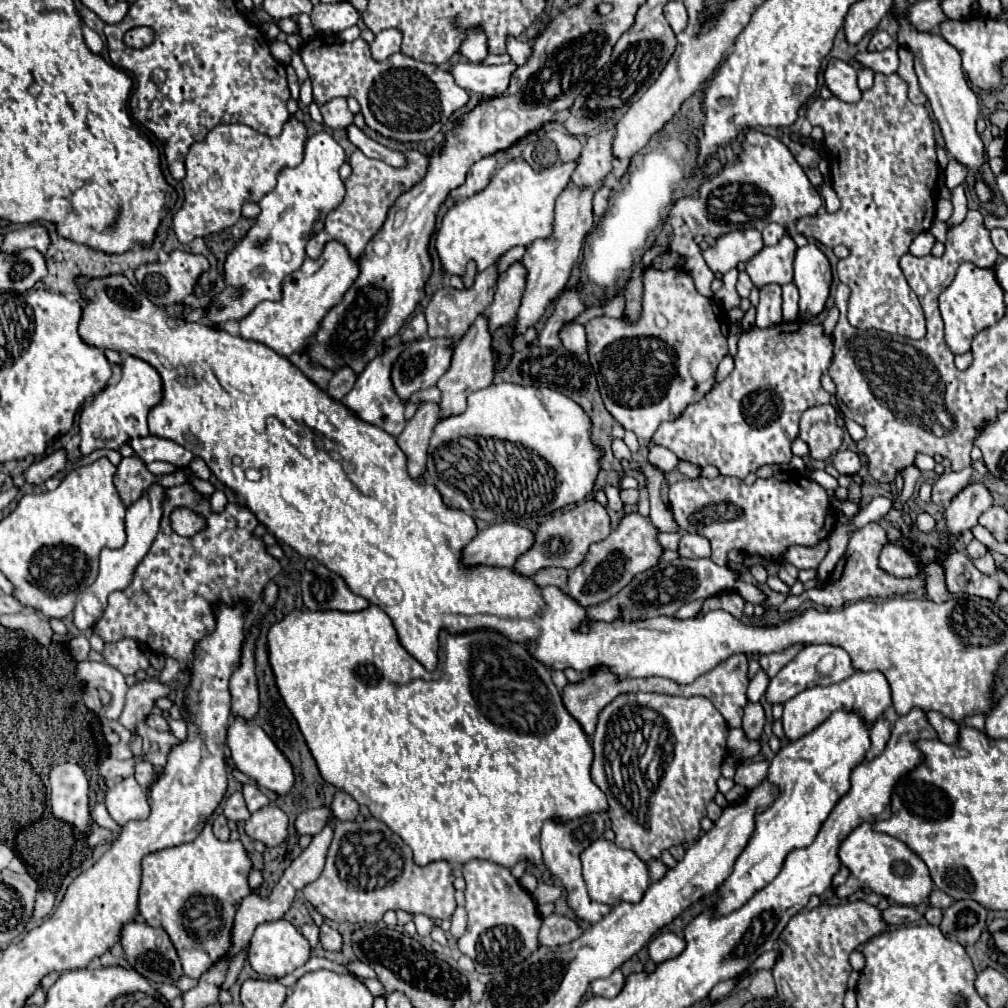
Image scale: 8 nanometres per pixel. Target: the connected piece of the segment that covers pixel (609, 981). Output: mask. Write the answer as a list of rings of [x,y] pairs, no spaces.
[[[615,970],[609,978],[601,978],[601,980],[595,980],[591,982],[591,990],[593,994],[597,996],[605,996],[605,998],[613,998],[621,992],[625,984],[625,976],[621,974],[621,970]]]

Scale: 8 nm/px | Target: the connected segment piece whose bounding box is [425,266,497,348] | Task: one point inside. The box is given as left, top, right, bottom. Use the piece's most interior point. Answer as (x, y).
(461, 307)

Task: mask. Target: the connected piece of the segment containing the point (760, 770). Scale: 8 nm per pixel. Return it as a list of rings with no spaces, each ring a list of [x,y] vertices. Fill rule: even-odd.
[[[753,762],[753,764],[745,764],[745,766],[739,766],[737,768],[737,774],[735,774],[735,782],[745,786],[745,788],[755,788],[757,784],[763,782],[765,774],[767,774],[767,768],[769,768],[769,762]]]

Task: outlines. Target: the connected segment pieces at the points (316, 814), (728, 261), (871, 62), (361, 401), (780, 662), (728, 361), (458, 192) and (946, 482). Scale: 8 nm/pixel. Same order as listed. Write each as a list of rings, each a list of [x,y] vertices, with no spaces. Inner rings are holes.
[[[317,808],[317,810],[305,810],[301,816],[295,818],[295,830],[297,834],[309,834],[315,836],[323,830],[327,820],[331,818],[331,812],[327,808]]]
[[[749,228],[719,236],[715,244],[703,252],[703,258],[713,272],[725,274],[727,270],[735,268],[739,262],[751,260],[761,248],[763,248],[761,232]]]
[[[887,48],[883,52],[863,52],[857,54],[857,62],[863,66],[881,72],[881,74],[895,74],[899,68],[899,56],[895,48]]]
[[[403,346],[391,348],[391,350],[385,350],[383,354],[379,354],[375,360],[371,360],[367,364],[367,368],[357,376],[357,382],[355,382],[353,390],[347,396],[343,396],[343,400],[341,400],[343,406],[347,406],[357,418],[361,418],[363,422],[369,422],[369,424],[375,424],[375,426],[383,428],[391,436],[399,436],[403,432],[403,428],[405,428],[405,418],[403,418],[405,404],[395,394],[391,378],[389,378],[391,364],[399,356],[401,350],[403,350]]]
[[[797,644],[797,646],[791,646],[787,650],[783,650],[781,654],[765,654],[765,656],[759,656],[759,664],[761,664],[761,670],[767,674],[767,678],[773,678],[777,676],[777,672],[789,662],[795,658],[795,654],[801,650],[803,646]]]
[[[725,356],[717,368],[717,374],[715,374],[715,384],[719,384],[721,380],[725,380],[725,376],[733,370],[733,358],[731,356]]]
[[[487,156],[487,158],[481,158],[479,162],[475,162],[467,174],[467,182],[459,188],[455,188],[451,192],[451,196],[455,200],[463,200],[463,198],[469,198],[477,192],[481,192],[485,188],[485,184],[489,184],[491,176],[495,174],[497,170],[497,158],[495,156]]]
[[[973,468],[939,476],[933,484],[933,502],[943,504],[943,506],[949,504],[953,496],[957,496],[957,492],[961,492],[961,488],[965,488],[965,484],[971,482],[971,476],[973,476]]]

